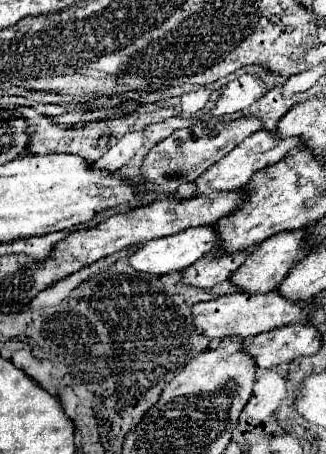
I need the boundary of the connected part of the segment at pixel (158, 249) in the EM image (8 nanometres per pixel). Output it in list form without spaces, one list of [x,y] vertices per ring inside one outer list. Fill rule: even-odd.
[[[191,227],[187,231],[181,231],[171,237],[161,237],[143,243],[137,247],[137,251],[129,257],[129,263],[133,269],[139,273],[149,273],[149,275],[167,275],[173,271],[181,271],[189,265],[193,265],[197,259],[205,257],[217,247],[217,231],[213,227]]]

